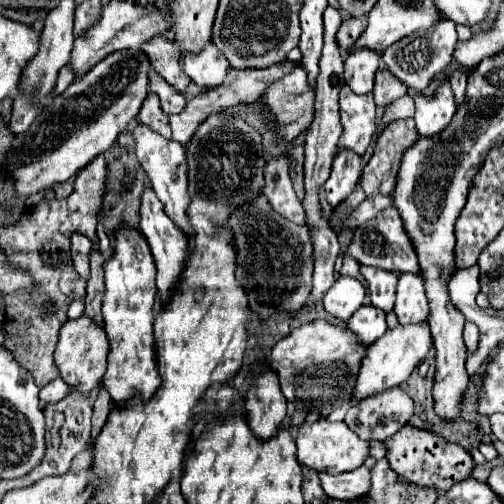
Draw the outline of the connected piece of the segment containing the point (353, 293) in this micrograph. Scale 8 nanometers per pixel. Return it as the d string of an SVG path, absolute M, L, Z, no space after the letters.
M339 276L325 294L323 306L331 316L347 322L351 314L363 304L363 300L365 288L361 286L361 282L353 276Z

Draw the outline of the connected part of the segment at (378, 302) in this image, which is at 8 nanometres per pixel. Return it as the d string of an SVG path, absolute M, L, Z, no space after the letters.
M361 266L361 274L369 280L369 294L371 304L391 312L395 302L395 288L397 288L397 274L387 270L377 270L375 266Z

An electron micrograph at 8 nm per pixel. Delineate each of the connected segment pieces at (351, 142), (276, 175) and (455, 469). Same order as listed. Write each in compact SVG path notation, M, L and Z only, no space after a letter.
M343 86L339 94L339 108L343 124L339 146L349 148L359 156L365 156L377 130L373 94L359 96L353 90L349 90L349 86Z
M279 156L275 160L267 162L265 168L265 188L263 188L271 208L285 216L287 220L295 224L305 224L307 212L303 204L299 202L291 178L289 178L289 162L285 156Z
M411 424L401 426L401 430L397 430L397 434L393 434L393 438L387 438L383 442L385 446L385 458L389 462L389 466L407 482L413 482L417 486L433 486L439 492L447 492L451 486L455 486L457 482L469 478L471 470L473 470L473 458L467 450L463 450L457 444L449 444L443 438L427 432L427 430L419 430Z

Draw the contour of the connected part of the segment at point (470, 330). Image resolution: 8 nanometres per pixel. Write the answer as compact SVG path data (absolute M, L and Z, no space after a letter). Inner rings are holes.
M465 322L465 346L469 352L477 352L479 348L479 330L473 322Z

